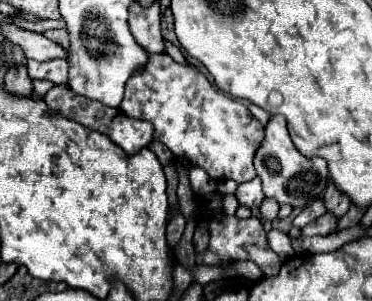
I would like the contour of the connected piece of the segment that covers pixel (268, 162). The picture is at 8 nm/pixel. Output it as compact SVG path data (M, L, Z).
M271 115L269 123L265 125L265 137L263 137L259 149L255 151L253 165L255 165L259 179L263 181L265 197L273 197L279 203L289 203L291 207L303 207L303 205L315 201L317 197L321 197L323 189L327 187L327 181L329 181L327 163L321 157L309 159L309 157L303 157L295 149L295 145L289 139L283 115Z

